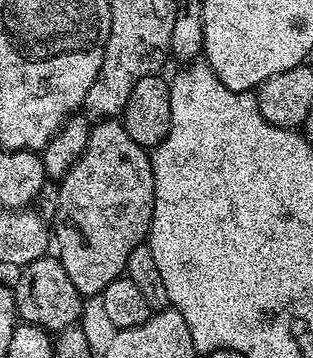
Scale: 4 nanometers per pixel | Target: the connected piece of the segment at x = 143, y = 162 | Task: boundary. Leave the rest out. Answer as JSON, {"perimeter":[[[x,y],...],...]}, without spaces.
{"perimeter":[[[118,118],[104,119],[92,126],[85,153],[61,180],[59,189],[60,200],[53,218],[53,243],[59,246],[59,264],[83,296],[102,296],[105,285],[126,272],[129,253],[141,246],[151,228],[155,200],[151,155],[148,148],[137,145],[137,141],[129,137]]]}

